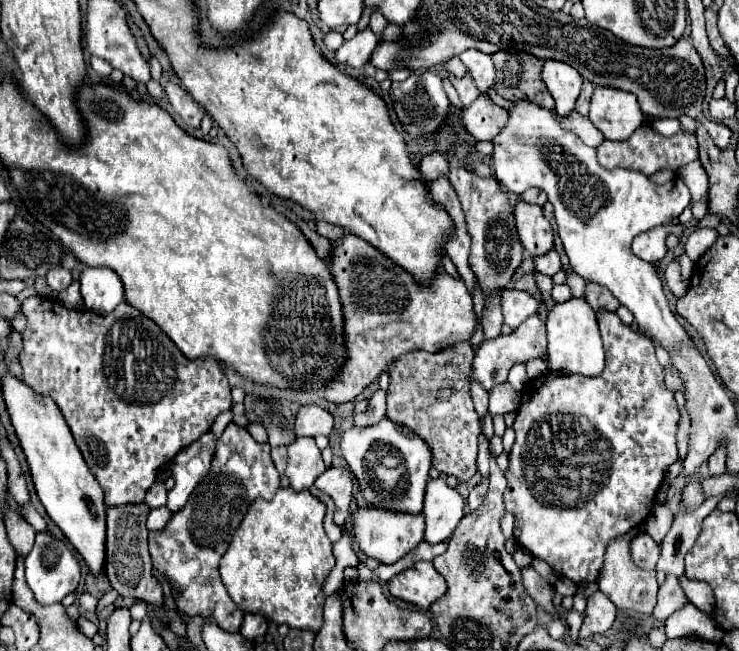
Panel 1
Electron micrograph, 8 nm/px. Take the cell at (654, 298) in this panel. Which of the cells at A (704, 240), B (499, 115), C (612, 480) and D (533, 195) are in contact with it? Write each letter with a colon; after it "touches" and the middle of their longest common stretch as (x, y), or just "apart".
A: apart
B: touches (505, 124)
C: touches (643, 334)
D: touches (537, 187)

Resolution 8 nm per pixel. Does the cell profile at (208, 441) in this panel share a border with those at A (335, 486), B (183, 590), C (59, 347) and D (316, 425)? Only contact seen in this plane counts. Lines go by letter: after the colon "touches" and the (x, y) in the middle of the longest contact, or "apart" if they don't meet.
A: apart
B: touches (201, 480)
C: touches (186, 446)
D: apart

